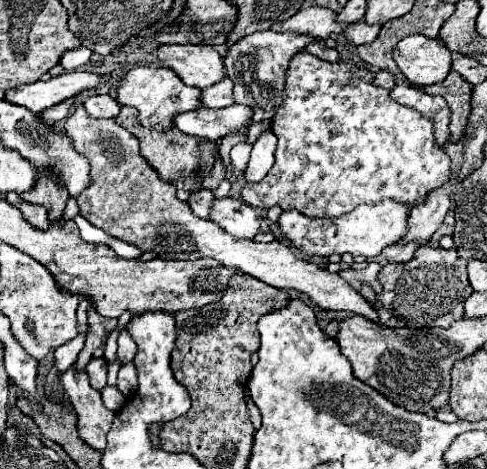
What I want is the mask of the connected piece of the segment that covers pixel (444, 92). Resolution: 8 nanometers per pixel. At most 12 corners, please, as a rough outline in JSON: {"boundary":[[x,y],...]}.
{"boundary":[[457,72],[441,84],[421,86],[439,94],[451,108],[451,142],[463,136],[469,112],[471,84]]}

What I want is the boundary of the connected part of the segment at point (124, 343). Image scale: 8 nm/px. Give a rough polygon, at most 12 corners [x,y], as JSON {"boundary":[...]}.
{"boundary":[[127,328],[121,330],[117,358],[121,364],[131,362],[137,344]]}

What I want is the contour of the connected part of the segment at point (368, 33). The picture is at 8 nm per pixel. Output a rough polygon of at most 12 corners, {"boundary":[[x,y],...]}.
{"boundary":[[365,22],[347,26],[343,34],[351,44],[373,42],[381,26]]}

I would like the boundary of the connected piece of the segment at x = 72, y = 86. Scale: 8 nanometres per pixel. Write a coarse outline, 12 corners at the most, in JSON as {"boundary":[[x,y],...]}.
{"boundary":[[63,72],[9,90],[5,100],[43,112],[103,82],[101,74]]}

